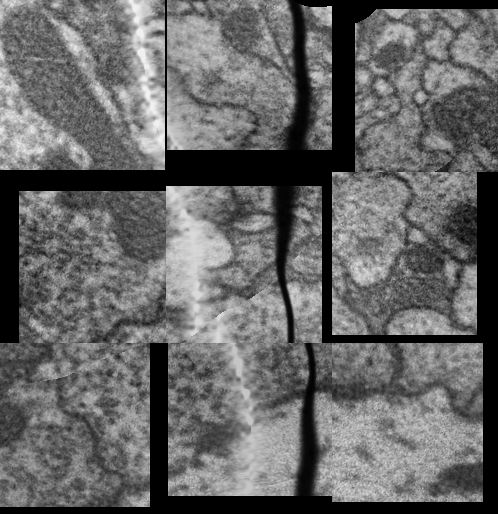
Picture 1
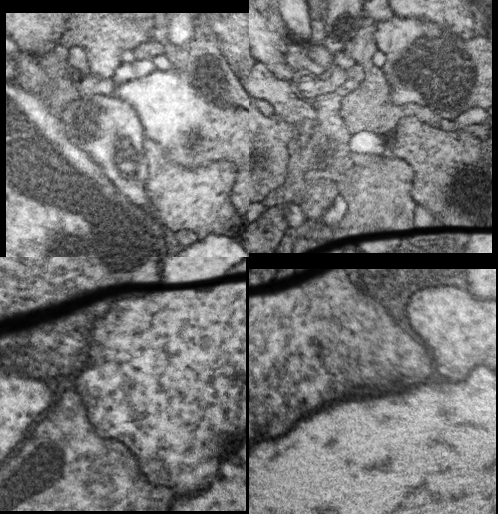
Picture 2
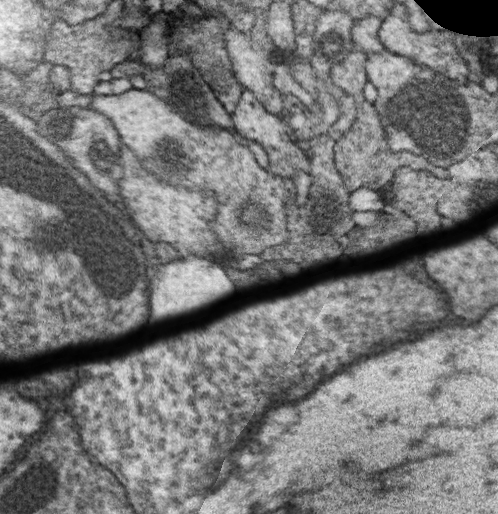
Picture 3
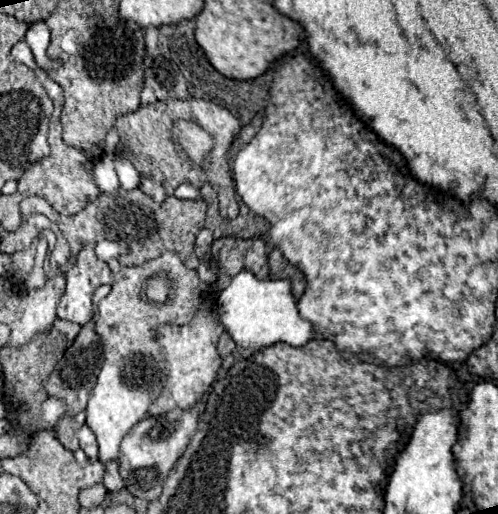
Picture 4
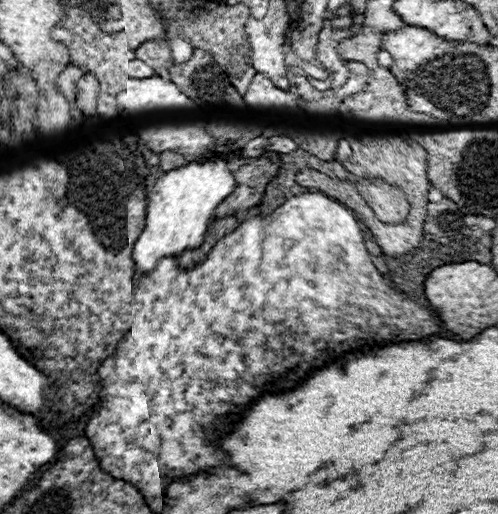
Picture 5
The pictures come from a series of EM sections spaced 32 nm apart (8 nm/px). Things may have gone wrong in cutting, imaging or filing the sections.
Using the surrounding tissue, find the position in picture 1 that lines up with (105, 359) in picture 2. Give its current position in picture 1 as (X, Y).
(64, 355)

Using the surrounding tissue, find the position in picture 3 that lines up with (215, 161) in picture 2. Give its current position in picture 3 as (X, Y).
(197, 184)

